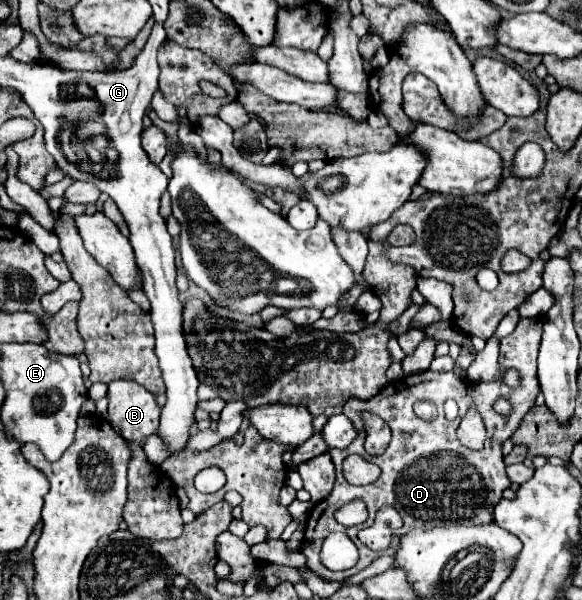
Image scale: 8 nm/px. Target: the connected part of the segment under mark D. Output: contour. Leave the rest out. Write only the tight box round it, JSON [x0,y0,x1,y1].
[302,318,544,582]

